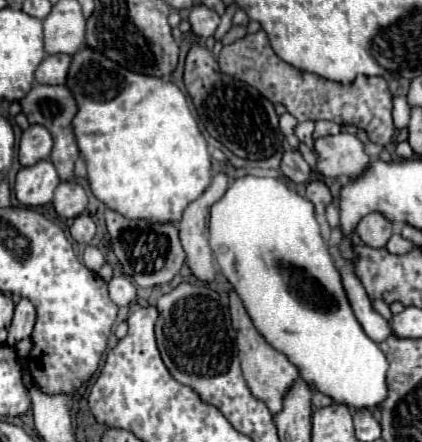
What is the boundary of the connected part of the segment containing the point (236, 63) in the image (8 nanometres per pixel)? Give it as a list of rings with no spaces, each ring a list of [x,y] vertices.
[[[263,30],[257,34],[247,34],[245,38],[223,46],[219,54],[221,72],[235,76],[249,86],[257,88],[273,104],[283,104],[289,114],[299,122],[305,120],[331,120],[339,124],[355,124],[367,130],[371,142],[385,146],[393,140],[395,126],[391,118],[391,92],[383,76],[357,76],[351,84],[331,82],[311,72],[301,72],[291,64],[283,62],[271,48],[269,38]]]

